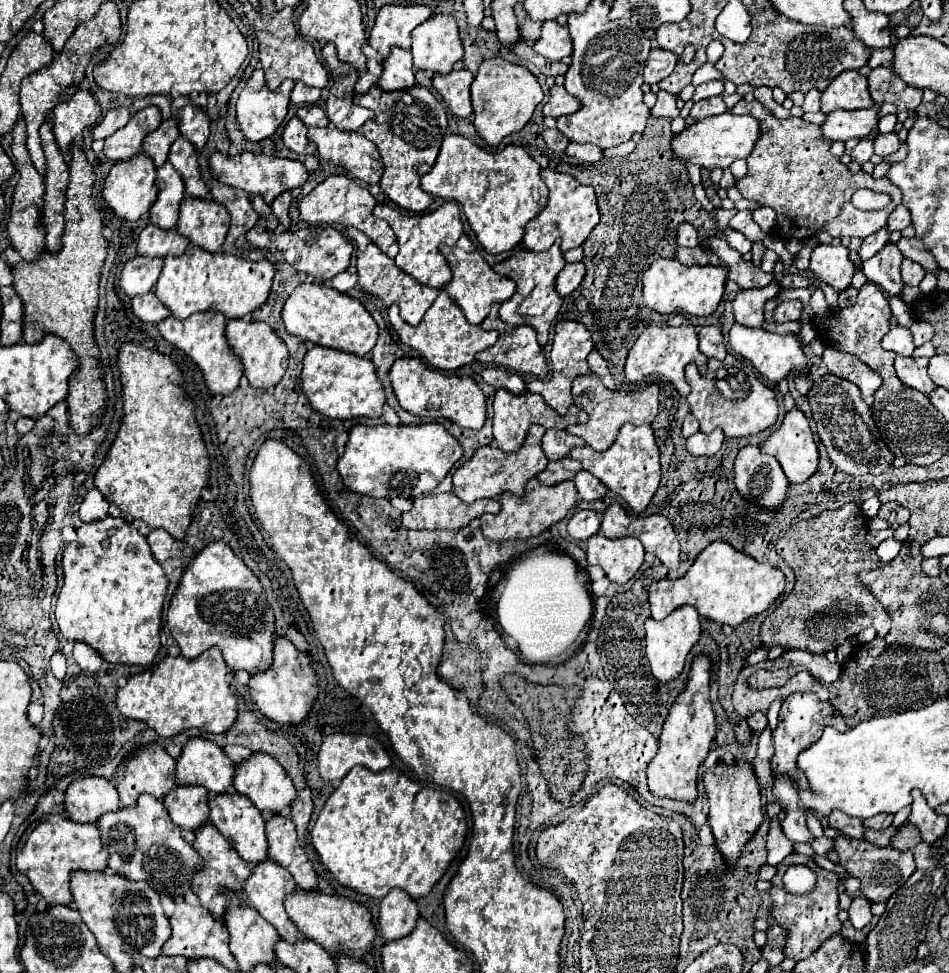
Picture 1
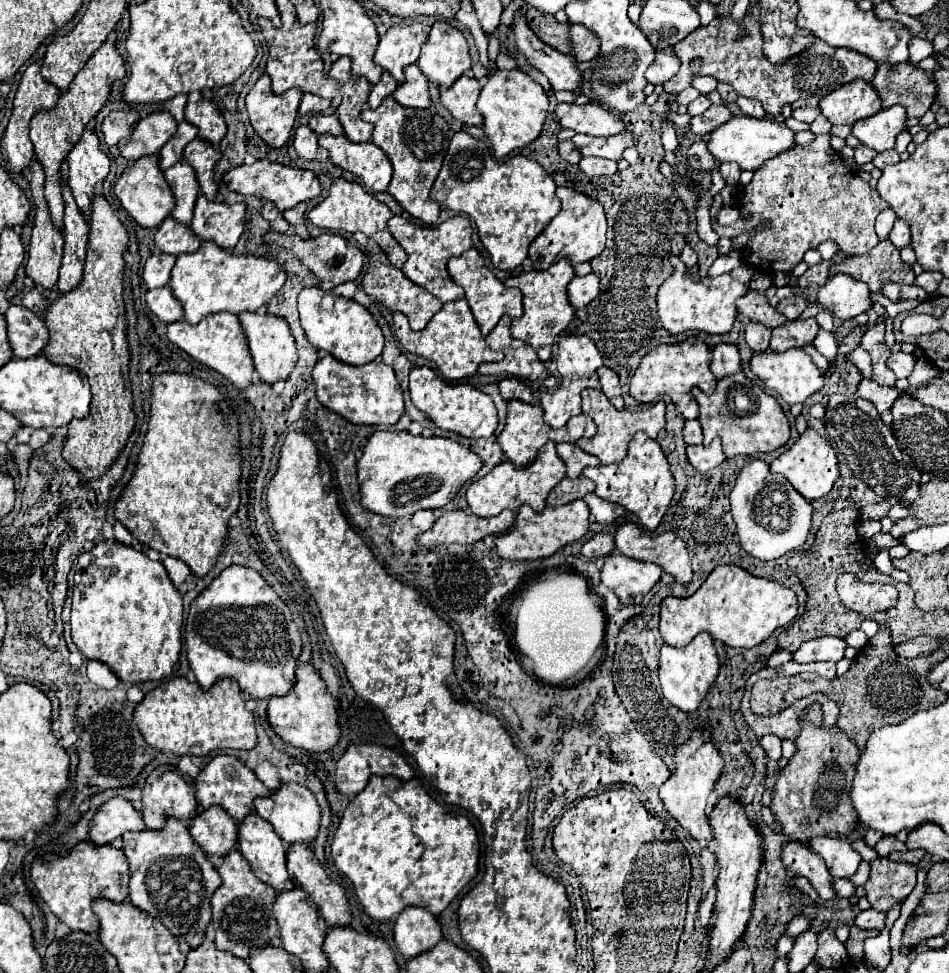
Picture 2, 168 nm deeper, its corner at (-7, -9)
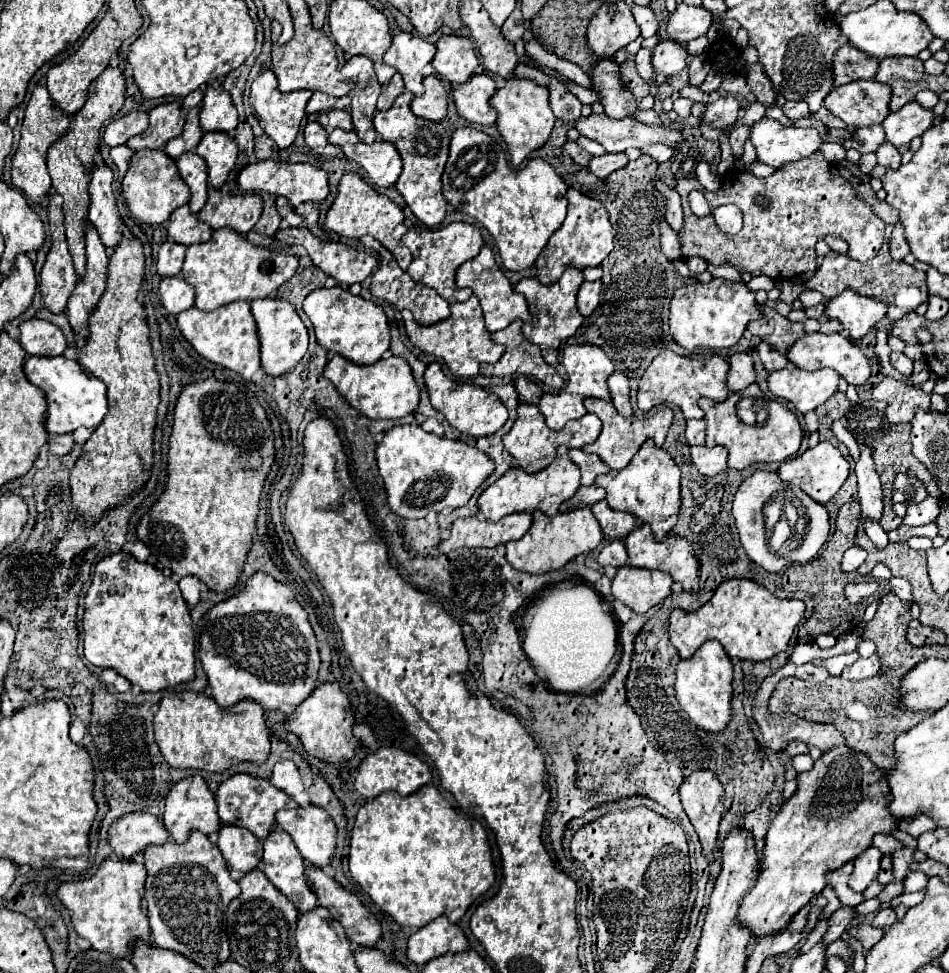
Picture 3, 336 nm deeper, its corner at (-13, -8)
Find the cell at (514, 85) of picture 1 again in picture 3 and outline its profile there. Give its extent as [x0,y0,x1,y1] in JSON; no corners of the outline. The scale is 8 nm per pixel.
[490,78,554,166]

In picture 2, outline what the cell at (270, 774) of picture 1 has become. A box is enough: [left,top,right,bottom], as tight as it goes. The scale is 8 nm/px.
[254,783,322,843]

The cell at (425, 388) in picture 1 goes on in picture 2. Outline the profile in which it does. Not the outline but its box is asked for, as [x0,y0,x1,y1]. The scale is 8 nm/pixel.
[410,367,498,437]

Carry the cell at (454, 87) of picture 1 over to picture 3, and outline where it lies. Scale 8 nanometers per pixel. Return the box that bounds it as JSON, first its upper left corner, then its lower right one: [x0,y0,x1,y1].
[452,74,496,126]

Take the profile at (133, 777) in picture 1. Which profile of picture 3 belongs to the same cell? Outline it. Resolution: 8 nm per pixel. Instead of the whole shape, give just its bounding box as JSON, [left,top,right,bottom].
[162,776,220,842]

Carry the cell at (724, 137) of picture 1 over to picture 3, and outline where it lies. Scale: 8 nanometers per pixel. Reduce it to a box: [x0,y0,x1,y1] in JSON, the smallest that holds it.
[748,118,822,168]

